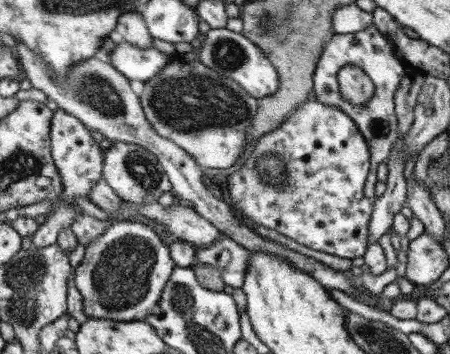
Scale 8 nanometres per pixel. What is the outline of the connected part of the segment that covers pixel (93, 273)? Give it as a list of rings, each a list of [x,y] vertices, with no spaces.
[[[114,220],[106,233],[90,242],[85,249],[84,257],[75,269],[74,283],[83,296],[86,316],[113,321],[146,321],[163,300],[168,281],[171,281],[176,268],[171,247],[162,241],[154,227],[133,220]]]

